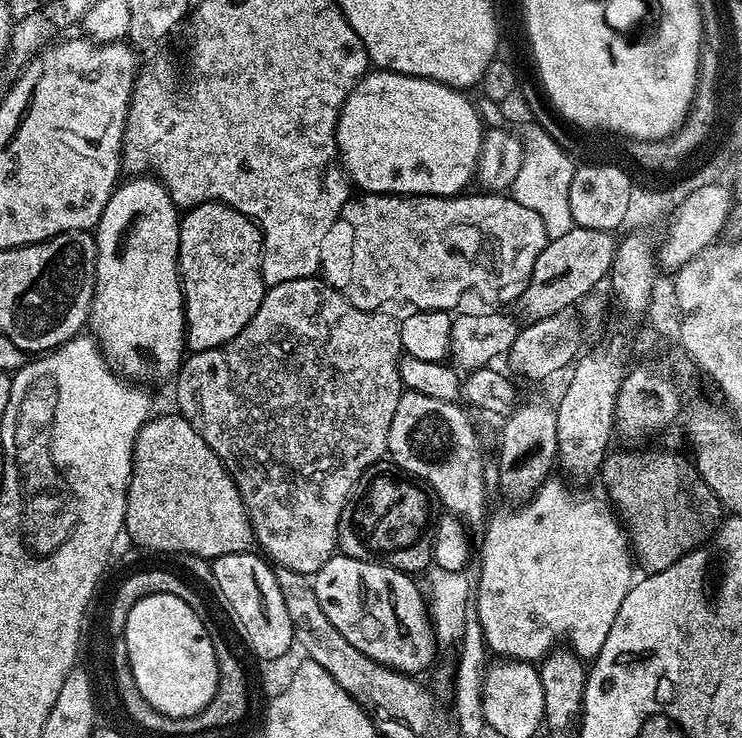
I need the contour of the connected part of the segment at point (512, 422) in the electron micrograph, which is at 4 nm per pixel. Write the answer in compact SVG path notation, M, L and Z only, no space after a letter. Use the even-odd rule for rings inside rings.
M532 404L529 408L514 410L503 421L504 429L500 432L500 488L512 502L527 501L537 488L553 475L552 467L558 464L558 422L555 407L548 404Z

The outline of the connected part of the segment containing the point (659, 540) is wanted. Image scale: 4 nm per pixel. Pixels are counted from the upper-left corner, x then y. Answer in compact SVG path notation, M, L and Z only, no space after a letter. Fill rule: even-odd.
M616 450L609 451L608 455L604 457L604 461L600 464L598 473L598 480L604 483L604 488L608 491L607 499L610 501L611 507L614 509L627 537L630 545L630 551L634 557L635 563L640 564L645 569L645 573L651 574L654 572L661 572L666 570L666 566L674 566L674 562L678 562L678 558L682 558L687 552L692 552L699 548L709 536L712 535L718 521L722 516L722 505L716 496L710 490L710 486L706 486L704 479L698 474L695 463L687 455L679 456L676 452L616 452Z

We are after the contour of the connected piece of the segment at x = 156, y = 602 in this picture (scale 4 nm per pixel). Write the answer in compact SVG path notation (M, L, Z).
M150 594L142 598L126 618L122 639L128 651L130 670L142 698L162 714L181 720L187 716L196 716L214 698L218 690L218 662L215 660L209 625L201 619L181 598L171 594Z

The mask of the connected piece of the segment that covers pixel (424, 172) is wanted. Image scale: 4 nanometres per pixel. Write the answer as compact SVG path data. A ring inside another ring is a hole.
M383 70L369 71L354 86L354 90L346 98L344 108L340 111L338 126L336 127L336 150L338 159L351 183L356 184L361 193L381 192L391 196L459 196L471 180L475 181L480 167L480 151L484 142L486 124L480 121L476 108L467 100L465 93L458 88L451 88L449 84L443 84L437 80L427 80L421 76L407 76L397 72L385 72Z

